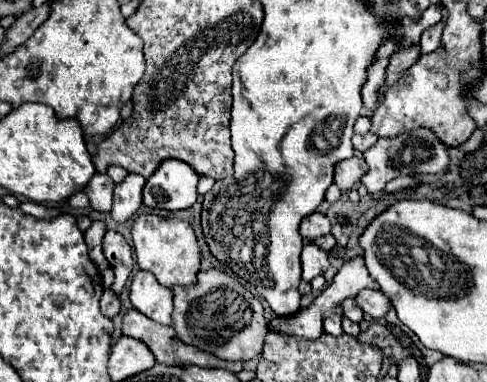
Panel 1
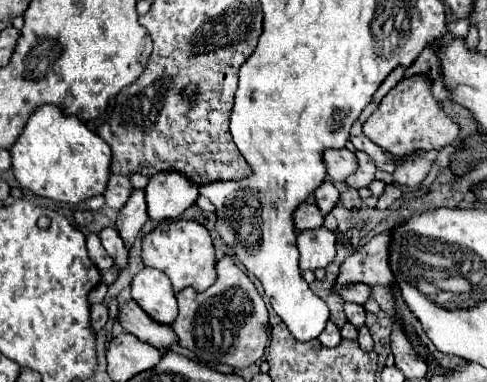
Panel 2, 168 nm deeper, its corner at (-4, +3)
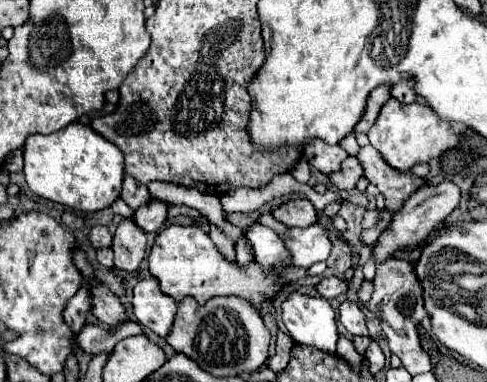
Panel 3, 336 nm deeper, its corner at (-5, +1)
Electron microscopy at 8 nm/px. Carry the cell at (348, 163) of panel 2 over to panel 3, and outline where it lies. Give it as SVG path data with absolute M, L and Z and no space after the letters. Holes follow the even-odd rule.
M310 140L306 146L306 160L314 168L318 168L322 174L338 172L342 166L342 160L346 160L348 152L342 146L330 146L322 140Z

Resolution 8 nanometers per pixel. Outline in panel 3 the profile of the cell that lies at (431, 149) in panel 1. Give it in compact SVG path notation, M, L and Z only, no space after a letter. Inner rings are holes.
M348 156L342 162L342 170L328 176L330 182L338 188L338 190L354 190L356 182L362 178L362 166L358 166L358 158L356 156Z

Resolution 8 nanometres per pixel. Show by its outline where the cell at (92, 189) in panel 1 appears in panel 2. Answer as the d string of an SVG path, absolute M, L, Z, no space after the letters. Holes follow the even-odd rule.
M111 174L109 178L109 184L107 184L107 190L105 190L105 200L107 200L107 206L119 210L125 206L125 202L129 200L131 192L133 192L133 184L129 182L127 176L121 176L121 174Z

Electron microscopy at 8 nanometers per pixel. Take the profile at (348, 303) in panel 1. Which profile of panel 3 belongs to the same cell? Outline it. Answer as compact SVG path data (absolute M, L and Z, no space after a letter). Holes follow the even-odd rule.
M346 300L340 306L340 322L350 334L356 334L356 336L366 336L368 334L364 312L362 312L360 304L356 304L356 302Z

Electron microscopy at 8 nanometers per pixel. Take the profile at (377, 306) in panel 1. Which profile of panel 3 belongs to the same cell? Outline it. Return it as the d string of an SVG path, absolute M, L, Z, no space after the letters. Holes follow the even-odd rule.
M328 276L328 278L322 278L316 288L326 300L330 300L330 298L336 298L340 294L346 294L348 292L348 282L338 278L338 276Z

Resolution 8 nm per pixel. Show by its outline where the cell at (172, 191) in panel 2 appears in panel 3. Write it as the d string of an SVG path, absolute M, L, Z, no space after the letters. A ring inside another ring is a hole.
M150 198L134 212L132 218L144 232L158 232L164 226L166 216L168 216L168 204L162 202L160 198Z

